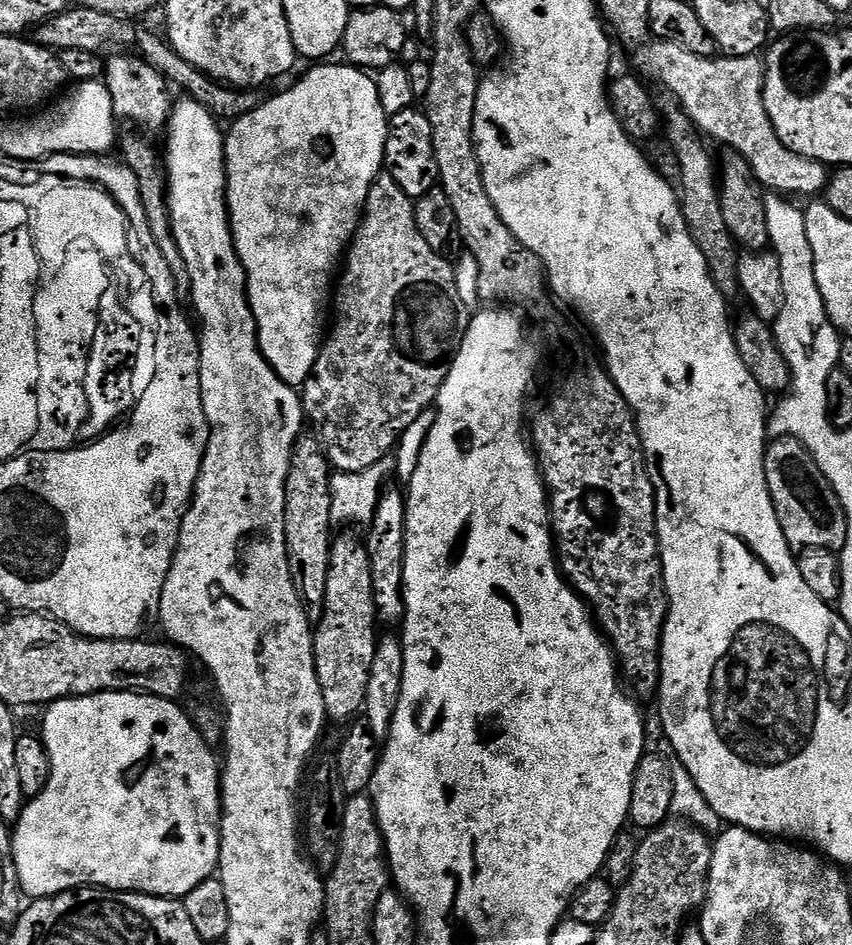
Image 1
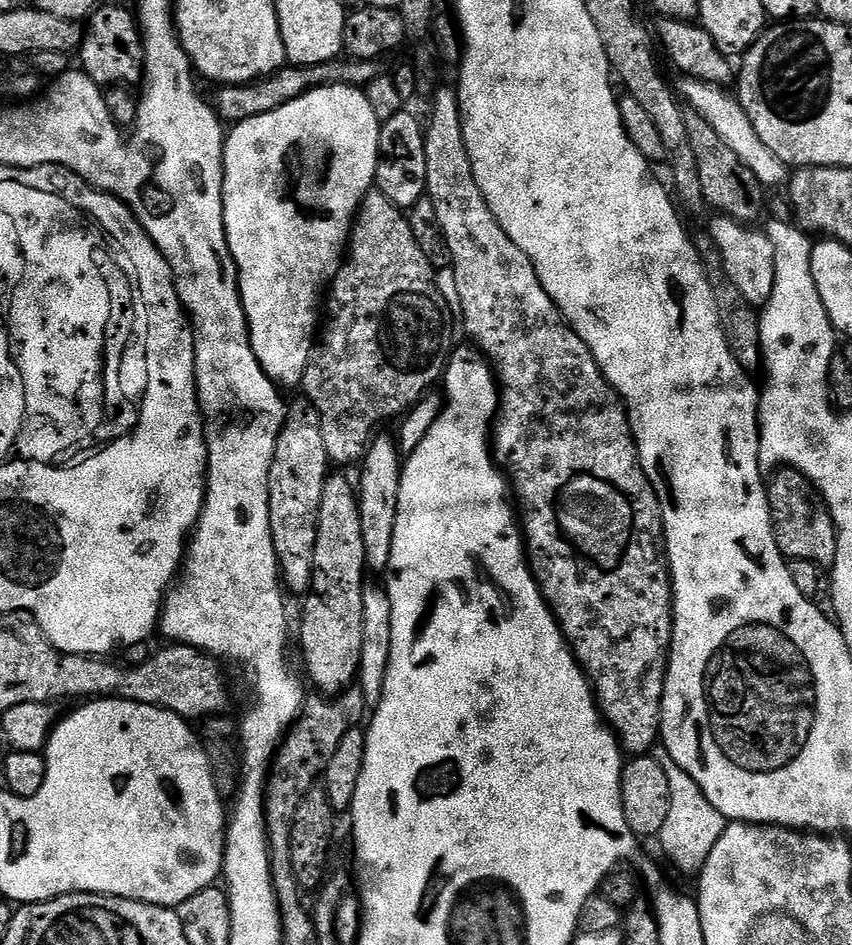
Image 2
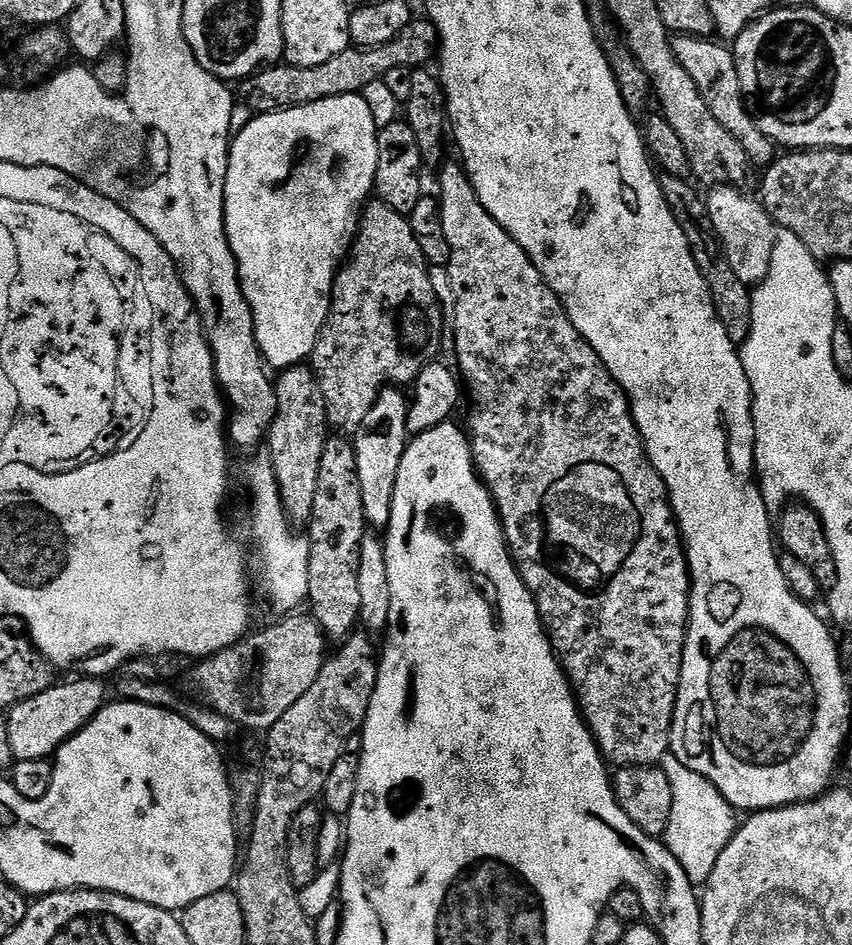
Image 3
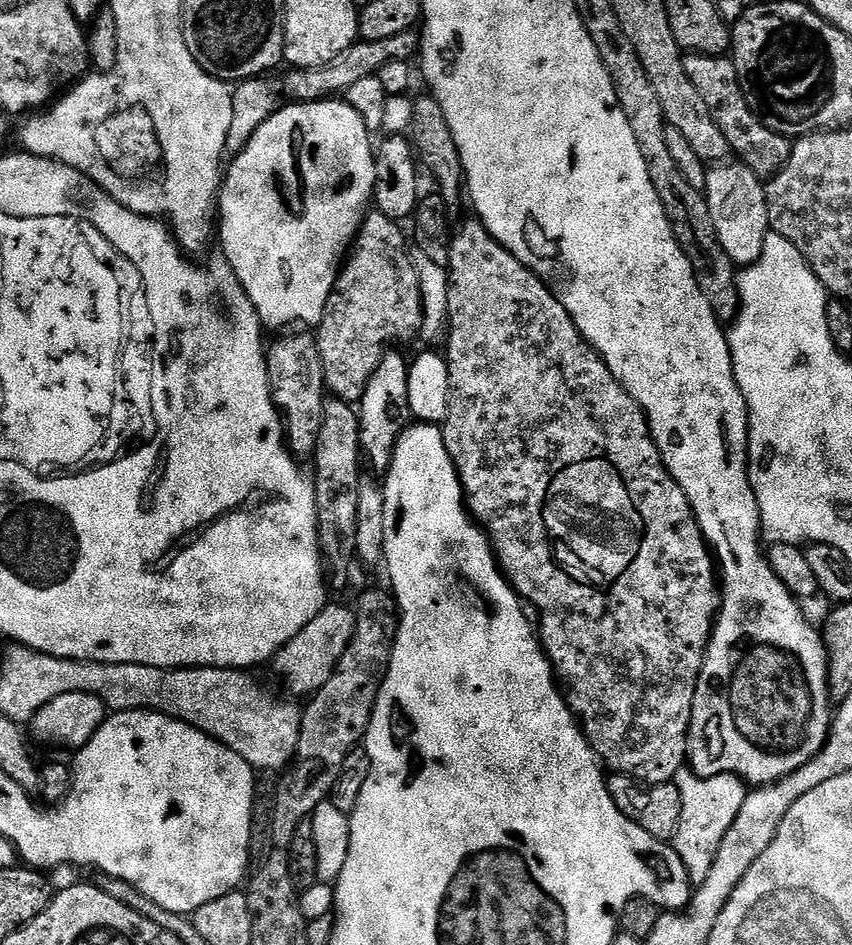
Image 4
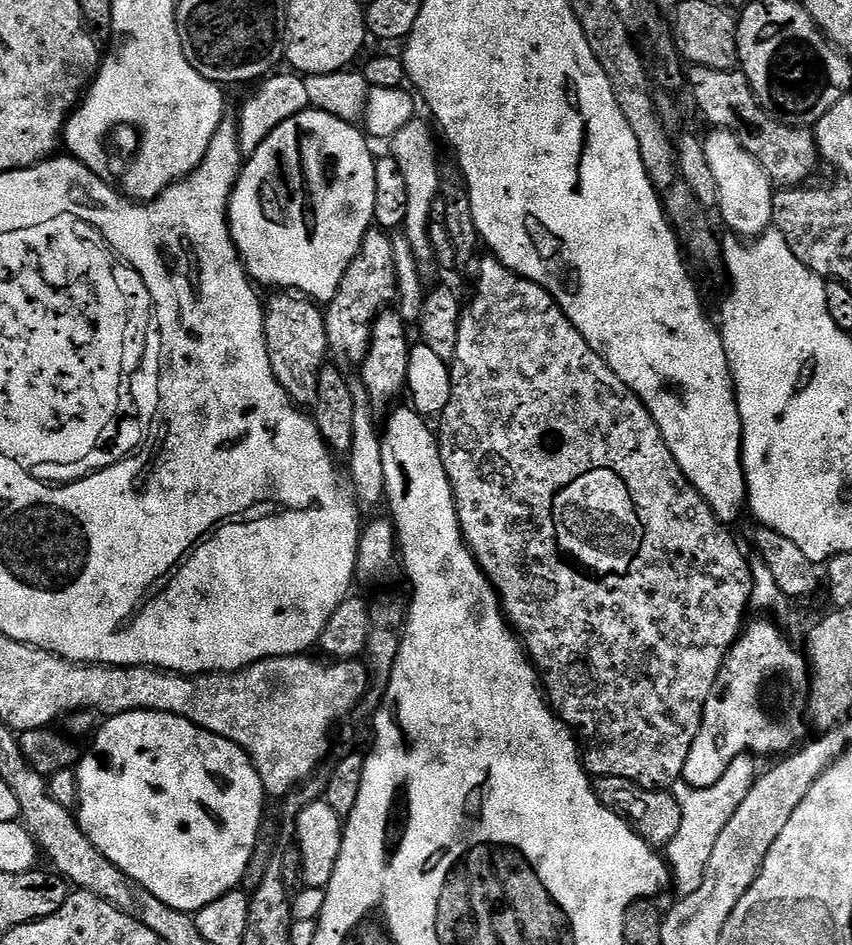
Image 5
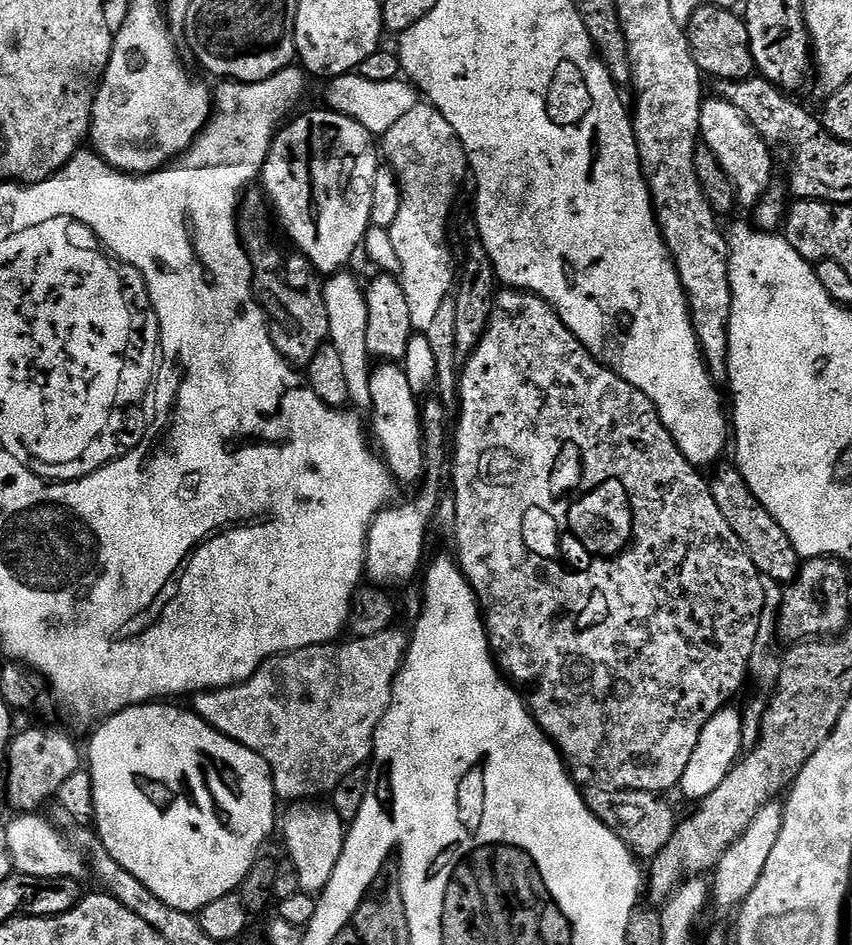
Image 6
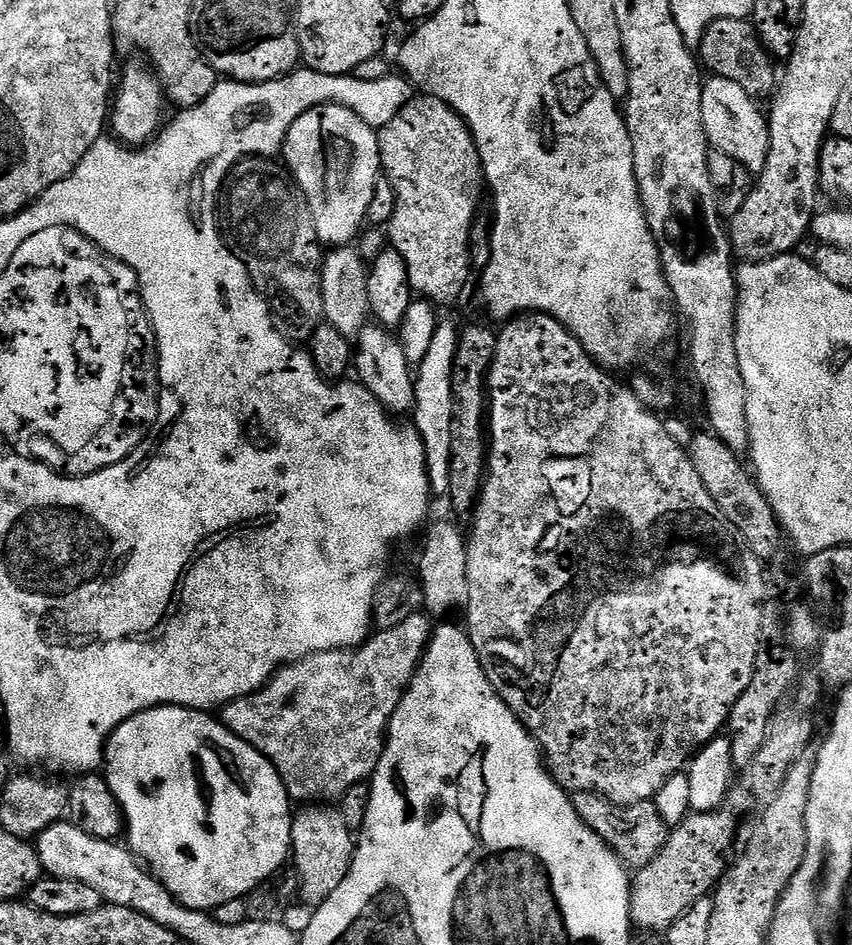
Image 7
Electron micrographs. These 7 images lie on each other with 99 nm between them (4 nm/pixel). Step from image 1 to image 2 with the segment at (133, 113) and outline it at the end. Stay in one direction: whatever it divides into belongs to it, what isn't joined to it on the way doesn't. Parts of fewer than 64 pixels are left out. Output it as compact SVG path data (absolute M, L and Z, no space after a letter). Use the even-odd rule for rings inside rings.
M101 3L86 24L86 35L78 57L88 71L87 79L93 84L136 86L145 79L144 38L137 17L120 4Z

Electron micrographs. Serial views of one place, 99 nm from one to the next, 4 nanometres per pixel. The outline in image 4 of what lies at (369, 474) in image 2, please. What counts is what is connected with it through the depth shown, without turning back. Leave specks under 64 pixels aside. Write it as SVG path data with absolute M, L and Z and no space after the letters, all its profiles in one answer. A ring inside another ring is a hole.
M400 350L385 352L382 362L378 362L378 370L370 374L370 382L366 382L366 390L358 402L360 413L360 451L363 459L368 460L380 471L387 473L390 462L394 458L396 443L404 429L413 419L410 410L410 367L409 357L404 357Z

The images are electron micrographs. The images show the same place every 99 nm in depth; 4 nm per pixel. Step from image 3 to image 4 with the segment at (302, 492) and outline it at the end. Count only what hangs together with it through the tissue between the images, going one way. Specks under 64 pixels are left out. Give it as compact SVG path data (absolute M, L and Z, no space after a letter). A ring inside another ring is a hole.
M300 330L297 336L284 336L271 341L267 349L268 384L272 388L272 401L280 409L284 422L284 435L288 451L297 458L311 457L316 450L318 430L322 430L322 410L326 399L326 385L322 358L315 335Z

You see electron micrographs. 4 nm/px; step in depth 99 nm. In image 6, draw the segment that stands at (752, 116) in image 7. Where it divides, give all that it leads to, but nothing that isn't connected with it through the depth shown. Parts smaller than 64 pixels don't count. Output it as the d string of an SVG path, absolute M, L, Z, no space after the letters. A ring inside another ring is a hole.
M715 98L705 99L700 105L700 139L718 158L722 170L730 178L736 191L737 205L742 209L755 209L764 198L765 192L772 184L772 152L773 149L756 133L754 126L742 112L729 100Z

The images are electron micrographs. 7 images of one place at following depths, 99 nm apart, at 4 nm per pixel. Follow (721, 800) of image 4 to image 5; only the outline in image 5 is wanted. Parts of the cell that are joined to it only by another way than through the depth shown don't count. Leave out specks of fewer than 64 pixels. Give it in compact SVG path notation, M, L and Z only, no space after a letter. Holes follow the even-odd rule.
M743 752L730 762L726 773L712 787L696 788L682 778L675 781L670 789L675 801L682 810L682 821L678 833L668 843L665 857L672 877L673 889L677 897L689 896L702 886L706 865L710 862L711 851L718 842L718 837L725 829L726 823L734 816L735 810L753 788L758 775L757 757L751 752Z

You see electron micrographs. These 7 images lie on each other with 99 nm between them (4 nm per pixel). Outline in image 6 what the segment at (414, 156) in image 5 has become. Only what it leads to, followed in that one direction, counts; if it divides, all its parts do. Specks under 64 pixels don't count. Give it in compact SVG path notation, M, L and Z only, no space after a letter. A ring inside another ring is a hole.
M418 102L413 110L398 118L390 130L382 134L380 148L390 154L389 163L396 169L403 190L397 221L389 228L392 245L401 262L398 279L409 303L412 329L425 334L442 302L455 287L448 225L459 197L458 190L468 176L467 156L450 122L427 102Z

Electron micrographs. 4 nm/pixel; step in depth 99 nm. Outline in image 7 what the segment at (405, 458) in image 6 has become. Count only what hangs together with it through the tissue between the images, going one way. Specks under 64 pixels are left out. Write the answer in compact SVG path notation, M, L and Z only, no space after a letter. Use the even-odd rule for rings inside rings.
M375 322L364 325L360 335L354 340L354 372L359 383L374 394L376 401L389 414L395 412L411 413L416 403L416 385L414 368L406 358L406 350L402 350L399 339L389 329L381 328Z

